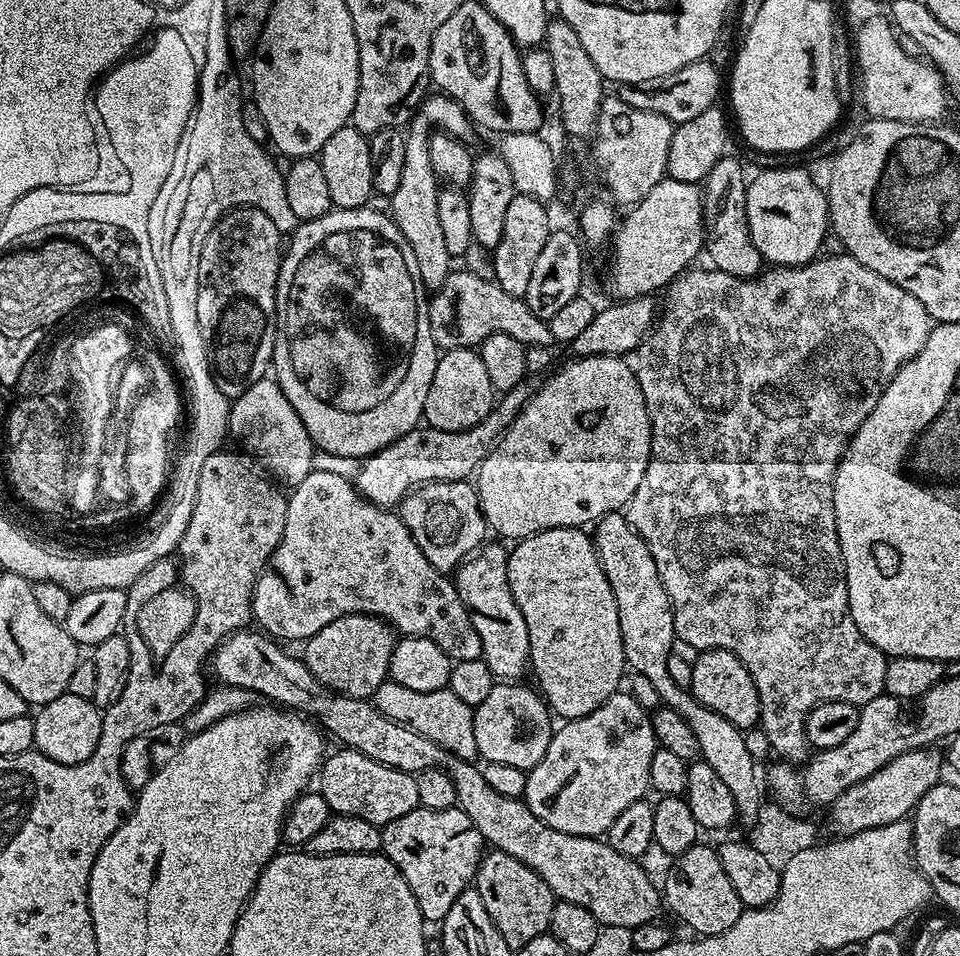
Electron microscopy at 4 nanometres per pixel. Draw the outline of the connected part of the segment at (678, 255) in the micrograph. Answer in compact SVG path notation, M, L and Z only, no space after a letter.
M665 178L629 212L614 234L616 249L608 272L608 284L621 301L651 297L659 288L667 289L706 244L706 200L695 184Z

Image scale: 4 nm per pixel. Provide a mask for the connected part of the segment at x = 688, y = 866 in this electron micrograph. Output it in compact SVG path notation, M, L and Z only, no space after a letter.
M697 842L690 850L675 857L673 864L676 865L673 866L668 881L662 884L663 899L667 907L668 904L672 907L673 914L678 919L685 920L696 931L693 933L700 936L717 936L730 930L730 926L738 922L745 907L720 861L719 851L715 847L707 848L703 842Z

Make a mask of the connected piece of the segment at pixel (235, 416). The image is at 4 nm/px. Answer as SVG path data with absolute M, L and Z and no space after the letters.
M265 378L254 382L250 390L231 401L228 409L228 430L231 439L236 439L241 444L239 447L249 457L257 456L273 472L271 475L277 481L285 480L288 486L295 486L302 482L302 478L306 478L306 474L314 471L313 442L308 437L302 418L298 418L294 406L290 406L286 394L275 379Z

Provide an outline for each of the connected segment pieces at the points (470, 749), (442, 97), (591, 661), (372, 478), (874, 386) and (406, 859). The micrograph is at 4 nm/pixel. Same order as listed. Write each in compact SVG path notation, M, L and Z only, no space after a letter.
M389 678L382 686L378 686L374 703L383 716L397 720L399 724L407 724L409 728L422 733L435 744L441 744L452 755L463 760L475 761L477 759L474 722L472 721L473 705L462 702L462 698L458 698L458 694L454 694L448 688L439 688L433 692L419 692L397 684L395 680Z
M435 94L418 111L410 121L406 132L406 170L402 170L402 186L390 197L390 215L406 238L408 247L415 259L415 264L422 274L424 286L429 290L443 287L450 271L450 257L446 250L446 238L442 236L442 222L438 218L438 175L432 168L429 146L430 133L439 130L455 138L465 138L474 129L473 121L464 108L447 94Z
M551 528L545 532L536 532L515 545L516 549L511 549L508 557L508 581L512 586L512 596L518 602L518 608L522 610L522 616L526 618L526 630L528 631L528 641L530 642L531 671L536 671L536 676L540 679L538 688L546 697L546 703L557 717L565 721L577 720L606 703L621 687L620 679L626 673L626 659L624 656L624 631L620 628L620 611L618 602L614 598L614 590L604 573L604 567L600 561L600 556L596 552L596 546L591 535L587 536L587 531L578 528Z
M522 383L503 393L495 401L492 412L478 426L461 432L417 426L380 452L367 457L361 463L360 473L354 478L360 495L380 508L391 509L422 484L433 484L436 480L468 480L471 472L473 475L479 469L480 463L496 449L497 442L523 412L530 400L528 387L527 383Z
M825 255L823 258L813 260L810 264L799 266L769 267L759 277L756 292L800 292L800 288L804 288L804 292L816 292L816 296L860 296L860 329L869 343L874 342L874 346L879 352L876 360L865 360L860 365L860 380L856 380L856 388L852 388L852 392L848 392L848 388L832 388L832 384L824 384L824 388L816 388L816 380L812 380L812 384L808 384L808 388L804 388L804 392L796 392L796 396L786 394L768 396L768 392L760 392L760 396L756 396L756 400L752 400L752 408L748 408L748 396L732 396L732 400L728 400L728 396L716 396L716 392L724 392L724 388L716 388L716 384L724 384L724 380L720 380L720 368L708 368L708 364L706 364L706 370L696 370L696 380L682 380L682 368L680 368L682 366L682 348L680 350L668 348L668 338L678 340L678 336L682 334L682 328L680 326L676 328L676 324L672 324L672 328L667 329L663 323L659 323L651 331L640 348L642 364L640 366L638 364L636 368L637 380L641 388L646 391L649 405L654 409L655 438L652 446L652 460L648 463L648 469L634 498L628 503L626 515L637 534L646 541L654 554L658 574L662 578L668 597L672 599L672 607L676 614L677 637L690 642L690 646L701 650L721 648L732 652L748 667L748 673L752 675L752 681L760 692L759 727L764 728L773 750L780 755L777 757L788 762L797 762L796 760L800 759L803 761L809 755L810 745L808 736L804 732L804 718L815 704L837 700L863 706L884 692L884 679L889 657L885 653L879 652L860 633L850 614L848 583L844 573L844 559L840 553L838 530L834 518L832 483L836 477L836 467L839 466L840 458L843 456L845 448L848 447L849 441L880 401L881 394L888 385L890 371L895 372L905 361L912 360L920 353L934 327L933 318L926 310L926 306L922 306L922 302L918 302L918 298L914 298L914 294L910 294L906 290L902 290L902 286L882 278L882 274L874 274L874 270L862 266L862 262L858 262L853 256L839 255L828 257Z
M423 806L383 825L382 852L389 862L400 871L418 902L418 910L425 921L443 921L444 915L454 906L460 894L475 881L480 861L486 855L483 834L470 822L470 818L453 806L446 810L434 810Z

